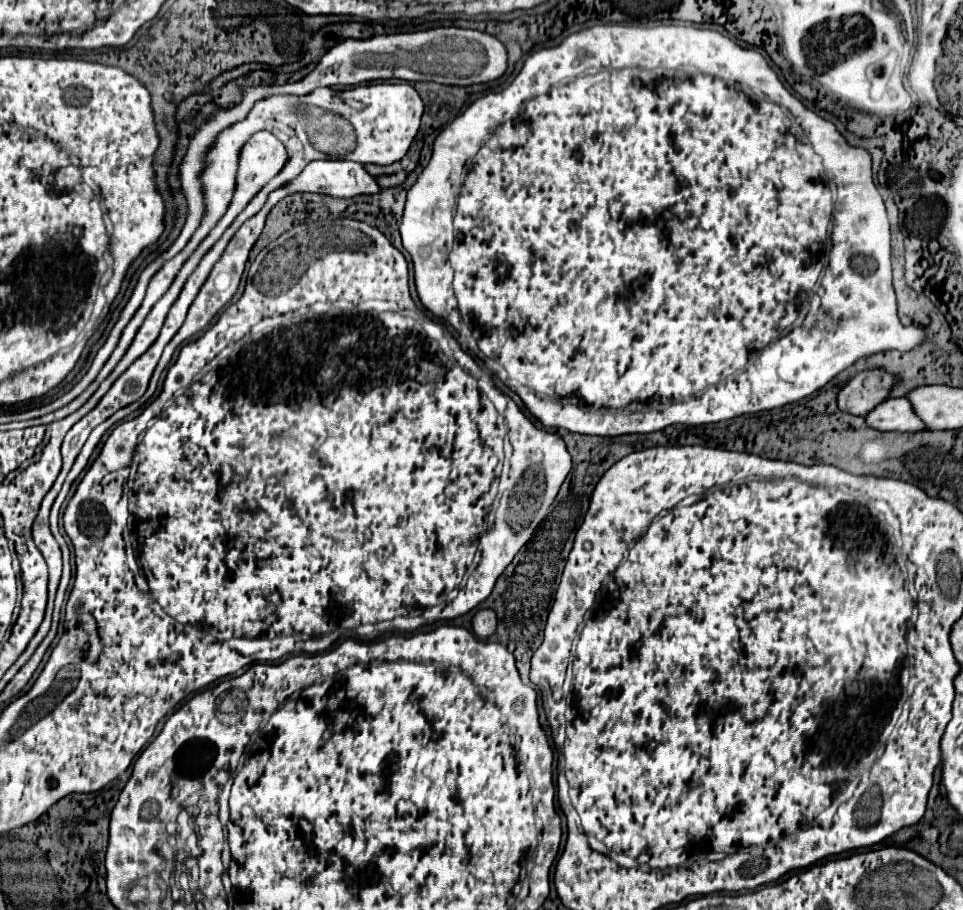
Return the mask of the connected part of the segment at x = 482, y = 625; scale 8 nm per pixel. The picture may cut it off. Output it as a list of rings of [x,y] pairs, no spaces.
[[[480,609],[472,619],[472,629],[482,639],[490,637],[496,631],[496,613],[492,609]]]

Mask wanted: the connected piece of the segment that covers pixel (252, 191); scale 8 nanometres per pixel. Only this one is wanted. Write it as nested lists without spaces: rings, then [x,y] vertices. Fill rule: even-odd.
[[[268,131],[252,135],[240,153],[238,185],[232,201],[252,201],[252,197],[284,169],[286,161],[288,153],[278,137]]]

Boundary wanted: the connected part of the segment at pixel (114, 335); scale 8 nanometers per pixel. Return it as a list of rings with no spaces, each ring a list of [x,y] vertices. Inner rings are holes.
[[[438,27],[438,29],[428,29],[428,31],[416,31],[416,33],[400,33],[400,35],[380,35],[380,37],[372,37],[372,39],[346,39],[340,41],[338,45],[334,45],[324,57],[322,61],[316,65],[316,69],[304,77],[298,83],[286,83],[286,85],[258,85],[258,87],[246,87],[244,89],[244,99],[238,105],[232,105],[230,109],[218,109],[214,117],[210,117],[210,125],[202,127],[190,147],[188,153],[182,161],[180,167],[180,181],[182,181],[182,191],[186,195],[186,199],[190,201],[190,215],[186,219],[186,225],[182,229],[182,235],[176,239],[176,243],[154,263],[150,263],[142,275],[140,281],[128,301],[128,305],[124,307],[118,323],[114,325],[108,341],[104,343],[104,347],[98,351],[92,367],[88,369],[88,373],[84,375],[84,379],[66,395],[62,395],[62,399],[66,399],[68,403],[72,399],[76,399],[100,373],[100,369],[104,367],[104,363],[108,361],[108,357],[112,355],[112,349],[116,347],[116,341],[120,339],[120,333],[124,331],[124,325],[128,325],[128,321],[132,319],[132,313],[136,313],[136,309],[140,307],[144,295],[146,295],[146,287],[150,283],[150,279],[154,277],[156,271],[160,271],[160,267],[164,265],[164,261],[172,259],[176,253],[180,253],[186,243],[192,239],[194,231],[200,227],[202,217],[206,213],[206,203],[204,203],[204,195],[202,195],[202,173],[204,173],[204,157],[206,151],[210,149],[210,145],[214,143],[214,139],[220,135],[220,129],[226,129],[228,125],[234,125],[236,121],[242,121],[252,105],[256,101],[268,99],[272,95],[308,95],[312,93],[316,87],[334,87],[334,85],[360,85],[360,83],[368,83],[368,81],[380,81],[380,79],[402,79],[402,81],[434,81],[434,83],[444,83],[444,85],[458,85],[458,87],[470,87],[476,83],[490,83],[500,79],[508,69],[508,53],[506,47],[492,35],[482,33],[482,31],[474,31],[474,29],[458,29],[458,27]]]

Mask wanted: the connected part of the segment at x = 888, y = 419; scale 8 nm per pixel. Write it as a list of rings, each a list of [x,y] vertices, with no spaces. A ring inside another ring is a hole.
[[[888,399],[866,415],[866,423],[878,431],[900,431],[916,433],[928,427],[916,417],[908,399]]]

